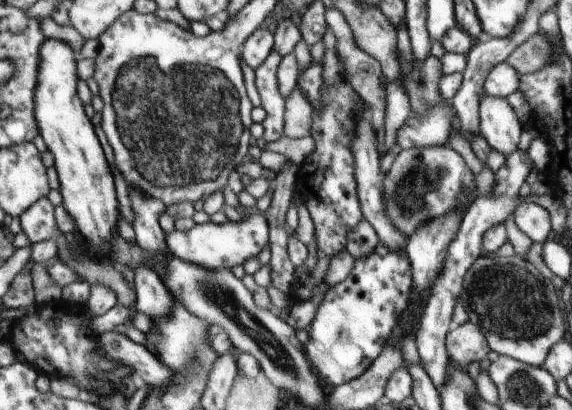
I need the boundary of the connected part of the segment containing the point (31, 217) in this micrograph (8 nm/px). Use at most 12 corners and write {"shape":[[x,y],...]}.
{"shape":[[40,200],[22,217],[32,243],[56,238],[57,207]]}

